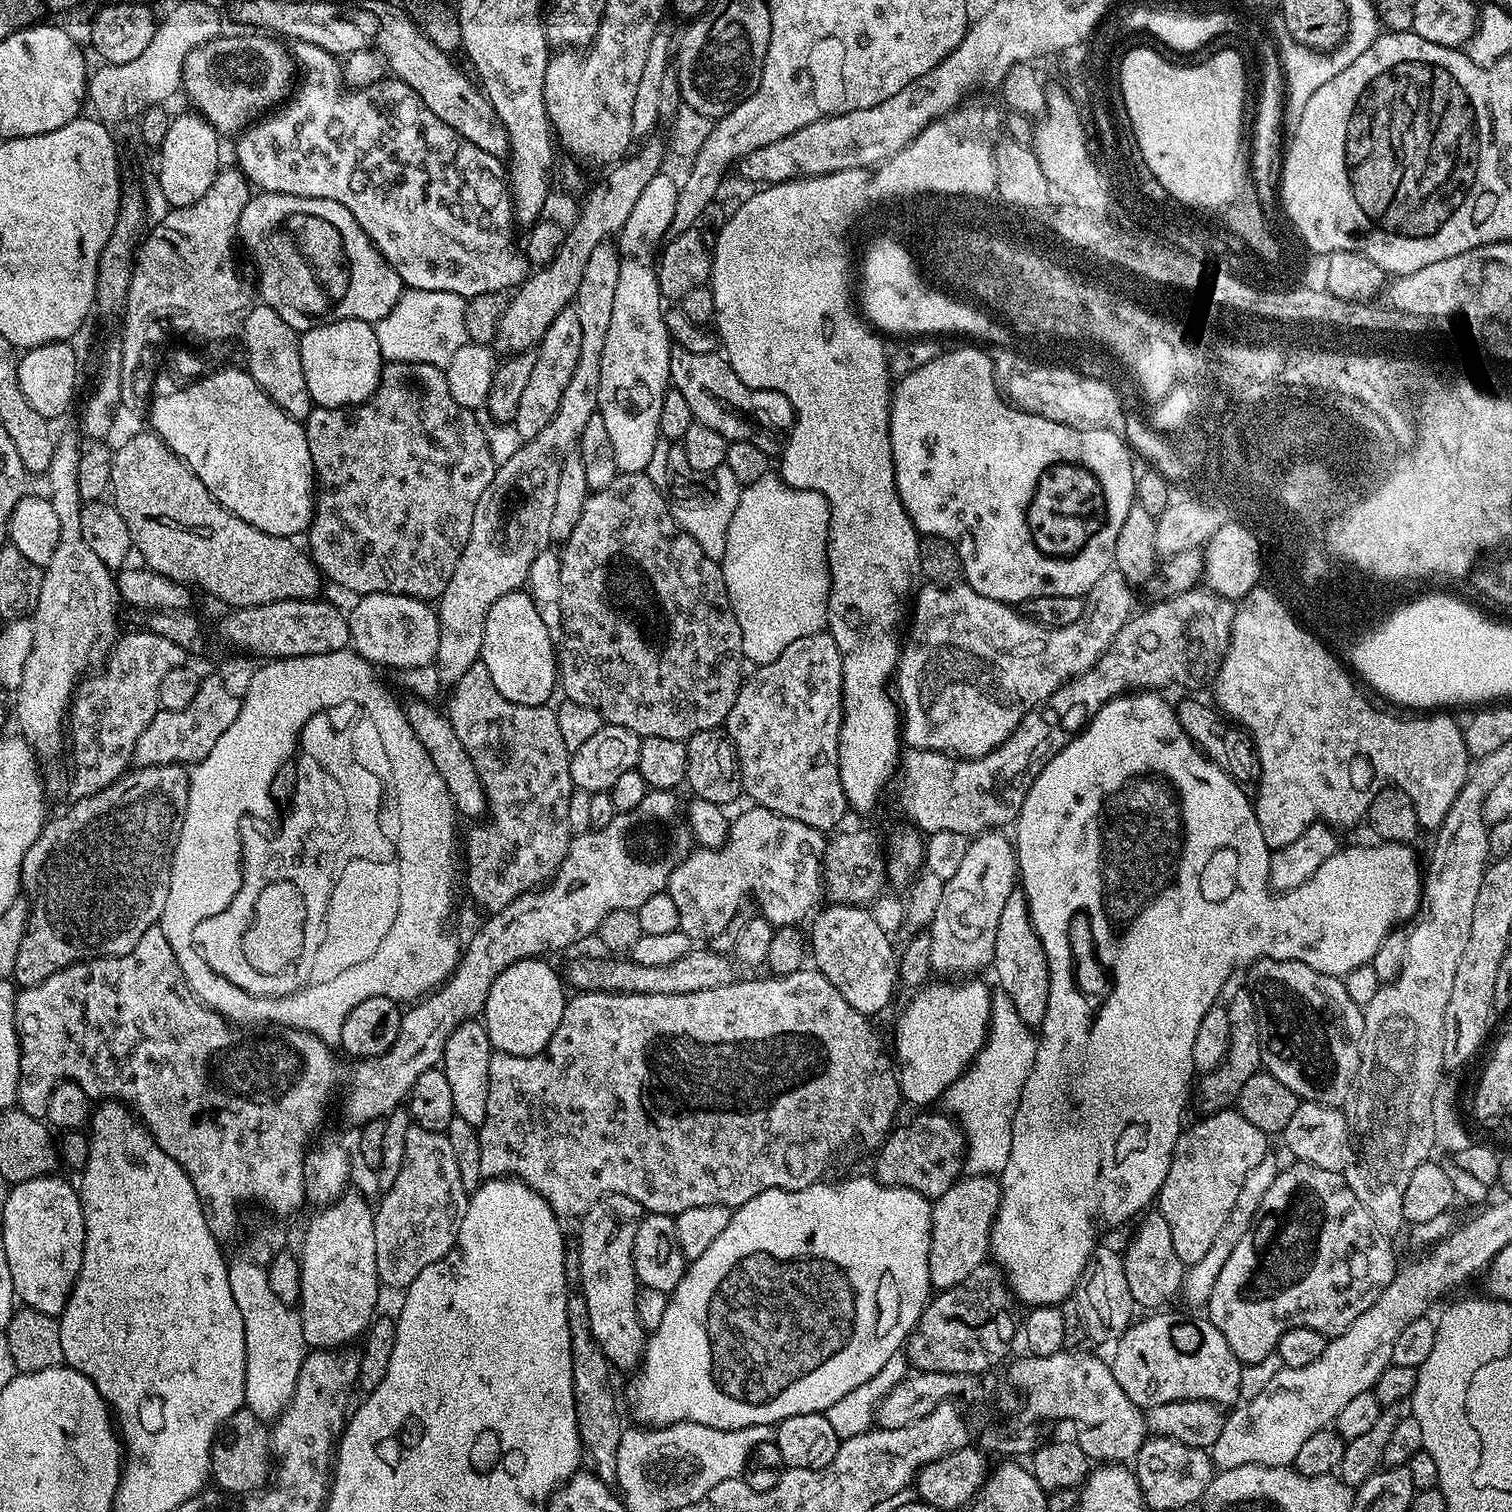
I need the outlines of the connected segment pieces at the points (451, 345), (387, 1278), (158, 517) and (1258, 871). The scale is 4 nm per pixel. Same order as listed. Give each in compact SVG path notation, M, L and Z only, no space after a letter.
M405 291L394 310L390 310L386 318L375 321L381 357L388 362L397 360L447 366L458 346L469 343L465 303L465 297L449 292Z
M415 1126L409 1128L406 1134L406 1158L402 1158L402 1170L398 1170L398 1178L394 1178L394 1186L390 1186L390 1190L379 1197L380 1205L377 1203L374 1208L374 1246L376 1247L376 1261L381 1285L388 1287L389 1284L392 1288L400 1288L399 1290L407 1289L408 1284L414 1282L414 1278L418 1278L418 1274L422 1274L422 1270L426 1270L426 1266L438 1262L450 1249L456 1247L458 1230L462 1230L462 1218L466 1218L469 1195L469 1192L462 1186L462 1178L458 1178L458 1162L454 1159L454 1150L450 1147L448 1135L442 1132L422 1130Z
M140 432L113 451L110 482L111 503L115 504L118 514L122 514L126 530L130 530L133 549L137 553L140 551L144 559L141 561L158 575L187 586L196 583L214 599L229 604L232 610L266 606L283 600L310 600L321 595L322 573L303 547L295 548L289 537L266 534L258 530L258 526L226 510L226 506L222 506L212 497L210 490L202 486L202 478L198 478L198 474L194 474L180 456L170 451L155 432Z
M1140 690L1106 702L1088 727L1058 755L1050 758L1042 774L1032 780L1026 802L1022 802L1022 810L1014 821L1018 880L1021 885L1024 883L1022 891L1028 903L1032 931L1042 942L1042 950L1046 954L1050 970L1050 998L1038 1029L1036 1067L1030 1078L1026 1078L1020 1105L1014 1114L1010 1158L998 1176L1000 1205L992 1224L990 1256L998 1265L1013 1297L1027 1306L1056 1306L1075 1293L1086 1262L1098 1246L1096 1220L1109 1220L1112 1224L1135 1221L1151 1205L1148 1203L1159 1197L1162 1182L1166 1182L1166 1174L1170 1174L1174 1146L1185 1123L1184 1107L1188 1104L1188 1091L1194 1088L1194 1038L1198 1036L1202 1018L1206 1018L1206 1010L1219 1001L1216 999L1224 983L1231 978L1232 971L1251 966L1257 960L1295 958L1303 964L1311 964L1319 972L1343 974L1372 961L1376 948L1382 946L1388 933L1399 925L1396 923L1407 916L1415 917L1422 908L1422 880L1416 877L1416 871L1419 868L1421 871L1422 864L1416 861L1415 850L1404 842L1380 842L1377 848L1360 844L1353 852L1339 850L1328 861L1328 880L1320 884L1320 900L1328 904L1328 916L1304 916L1308 912L1308 904L1304 900L1296 904L1296 912L1300 916L1284 916L1284 908L1279 904L1281 897L1270 891L1270 845L1264 841L1264 828L1258 826L1256 809L1249 793L1247 796L1241 785L1197 748L1186 730L1182 730L1175 707L1171 703L1168 705L1158 693L1156 690Z

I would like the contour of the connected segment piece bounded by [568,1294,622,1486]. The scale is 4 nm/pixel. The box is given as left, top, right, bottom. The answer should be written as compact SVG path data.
M572 1294L568 1298L568 1325L570 1326L570 1350L572 1351L572 1377L574 1378L574 1402L583 1451L592 1455L591 1471L602 1483L616 1484L618 1474L618 1450L622 1439L620 1416L616 1413L616 1396L608 1385L608 1360L600 1352L588 1325L588 1311L583 1295Z

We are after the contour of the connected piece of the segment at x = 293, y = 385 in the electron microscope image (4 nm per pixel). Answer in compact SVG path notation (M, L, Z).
M257 303L248 309L242 321L244 352L248 355L246 370L254 382L287 416L301 422L308 419L314 407L310 390L306 390L306 374L302 370L300 336L269 304Z

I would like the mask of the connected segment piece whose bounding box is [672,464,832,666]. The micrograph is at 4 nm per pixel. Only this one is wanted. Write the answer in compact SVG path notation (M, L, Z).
M721 464L718 469L718 488L719 484L720 497L716 500L716 509L708 508L705 512L699 512L696 506L693 506L691 503L676 502L672 504L672 517L676 520L676 523L682 526L682 530L686 530L691 534L694 542L698 542L698 546L702 546L702 554L706 554L706 558L717 562L722 561L728 601L732 603L732 609L738 618L738 626L742 626L742 650L744 651L745 661L751 662L753 660L753 665L756 666L769 664L774 662L774 658L778 658L778 654L782 654L782 650L786 650L786 646L790 646L790 642L798 642L798 638L806 638L806 634L825 631L828 623L828 587L832 584L832 578L828 574L830 506L828 505L828 499L822 493L815 492L812 489L792 488L776 474L758 478L758 482L747 485L742 491L742 485L738 482L738 478L734 478L734 473L730 471L730 466Z

